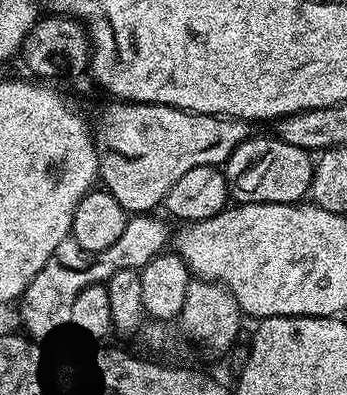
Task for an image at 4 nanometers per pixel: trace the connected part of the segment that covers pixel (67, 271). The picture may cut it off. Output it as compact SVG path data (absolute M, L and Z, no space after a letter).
M154 213L131 214L126 220L124 233L120 233L120 238L116 240L116 245L83 254L79 263L61 263L61 258L58 257L49 259L44 269L40 269L40 273L32 277L28 289L17 304L18 315L26 326L25 334L35 341L49 340L53 331L70 327L72 305L84 288L93 283L105 284L106 280L121 271L140 269L157 255L163 254L172 239L172 230L169 227L171 224L165 218L157 219L156 216Z

